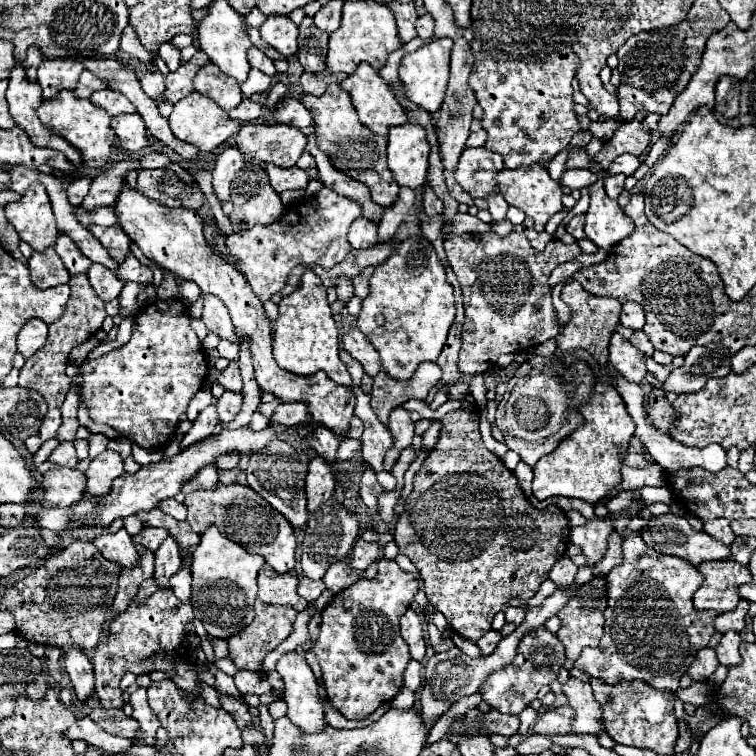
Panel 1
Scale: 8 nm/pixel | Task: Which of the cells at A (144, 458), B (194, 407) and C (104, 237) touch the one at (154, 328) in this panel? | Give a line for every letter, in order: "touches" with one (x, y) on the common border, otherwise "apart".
A: touches (145, 448)
B: touches (191, 398)
C: apart

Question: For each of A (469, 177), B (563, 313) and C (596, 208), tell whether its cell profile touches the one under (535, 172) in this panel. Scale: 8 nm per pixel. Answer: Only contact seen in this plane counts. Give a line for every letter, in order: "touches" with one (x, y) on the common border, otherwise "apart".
A: touches (496, 180)
B: apart
C: apart

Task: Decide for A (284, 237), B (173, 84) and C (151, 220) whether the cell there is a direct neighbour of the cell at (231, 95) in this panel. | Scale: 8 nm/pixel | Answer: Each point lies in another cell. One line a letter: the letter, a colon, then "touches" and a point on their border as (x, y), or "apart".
A: apart
B: touches (195, 75)
C: apart

